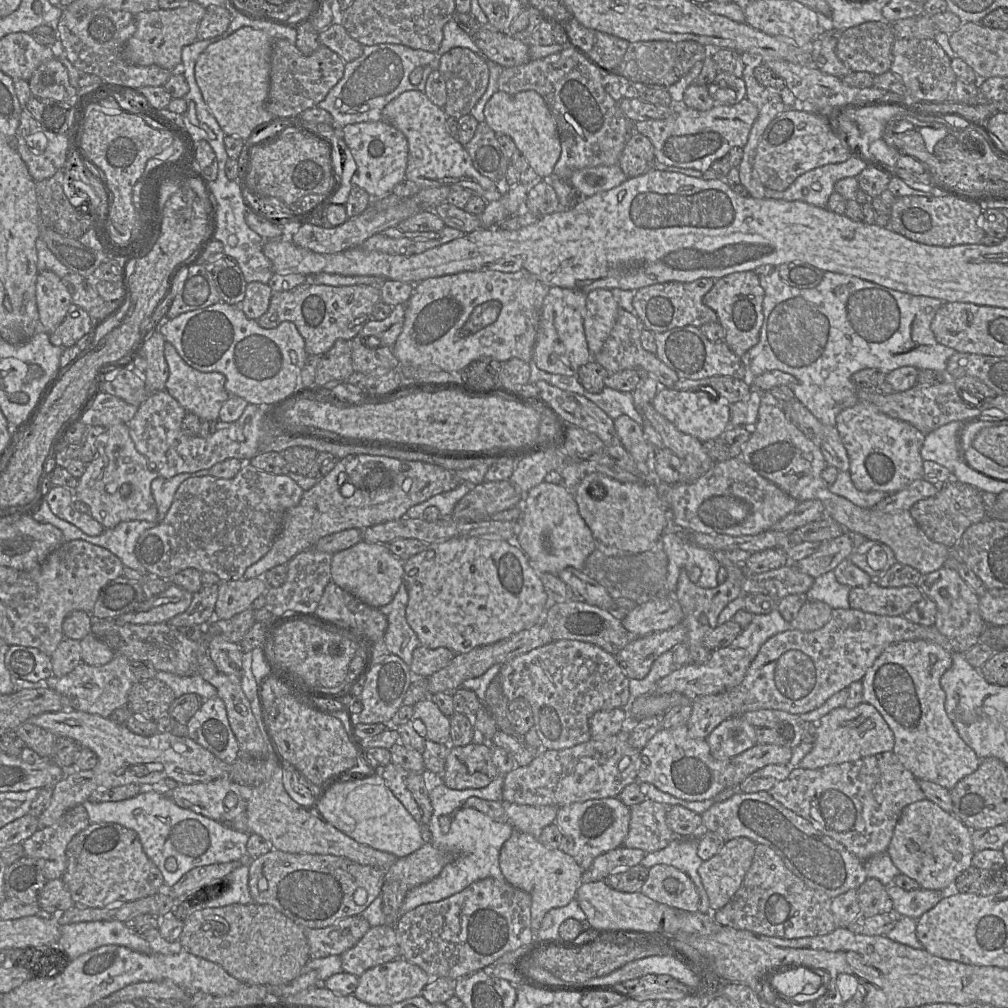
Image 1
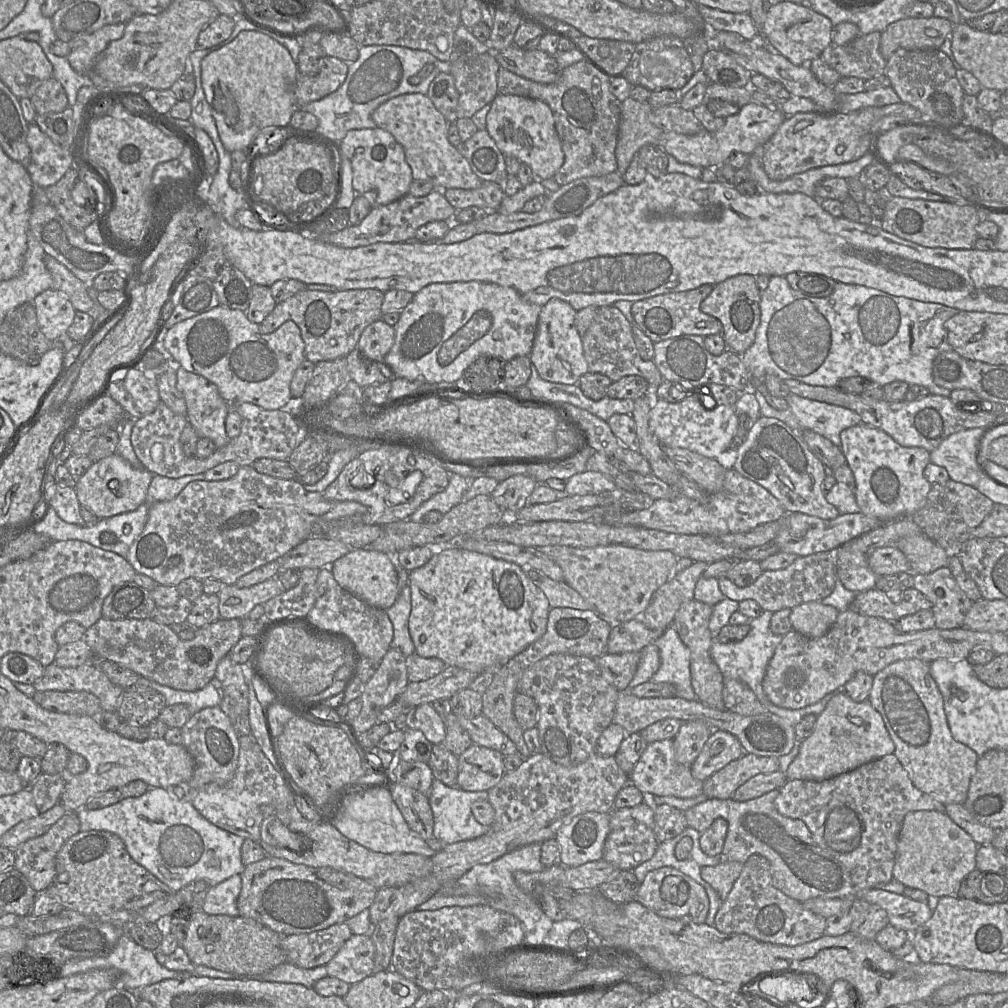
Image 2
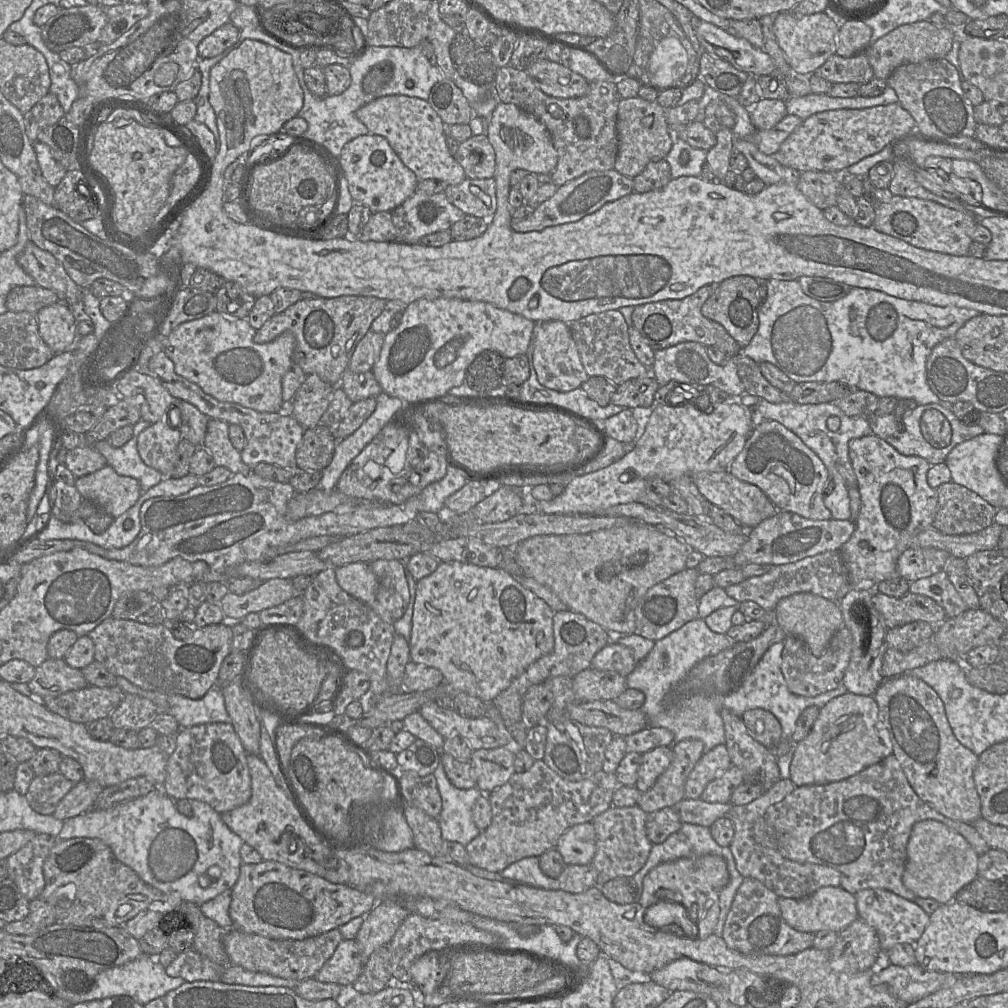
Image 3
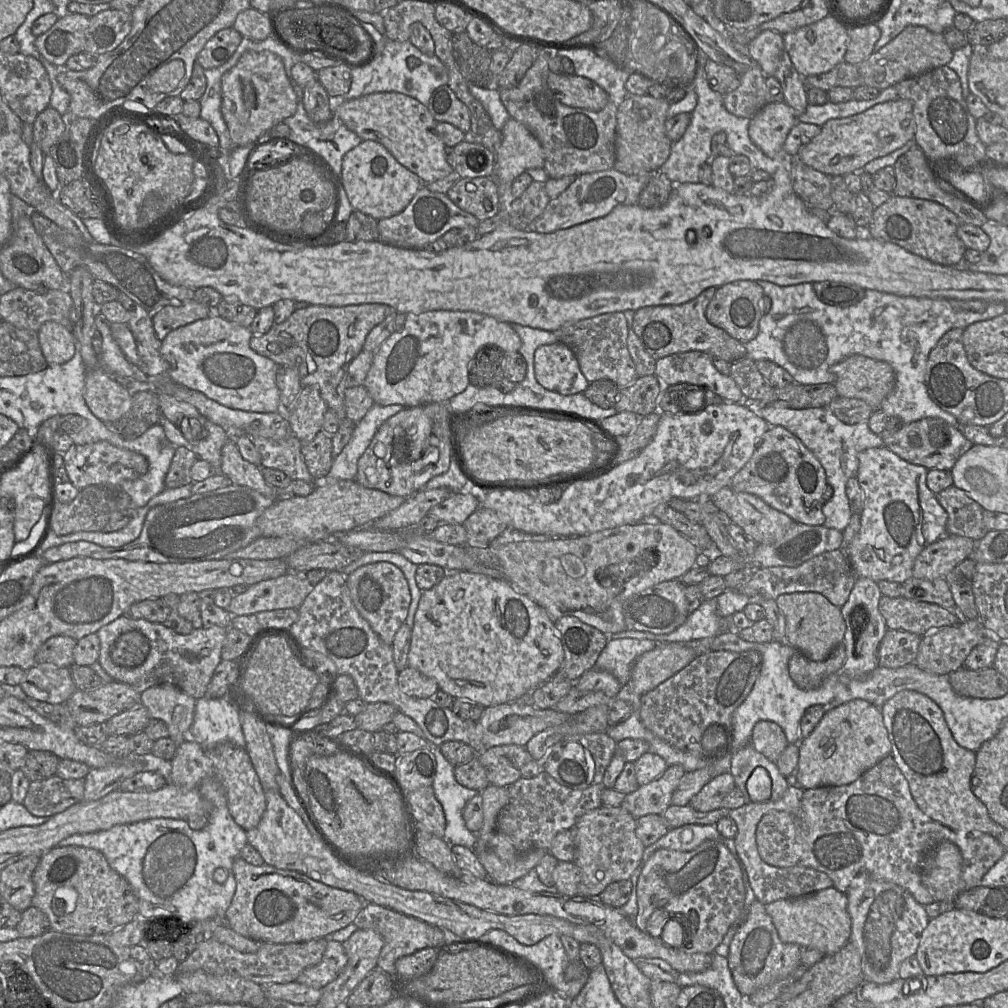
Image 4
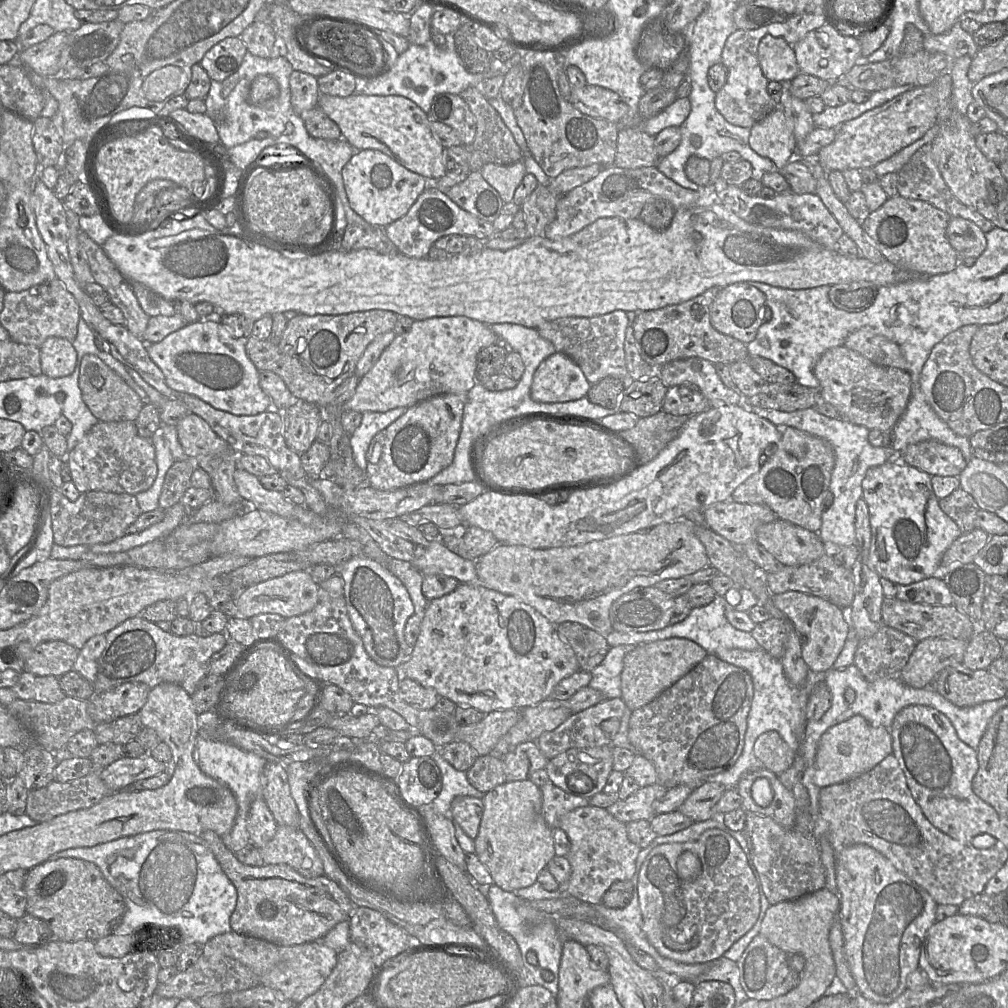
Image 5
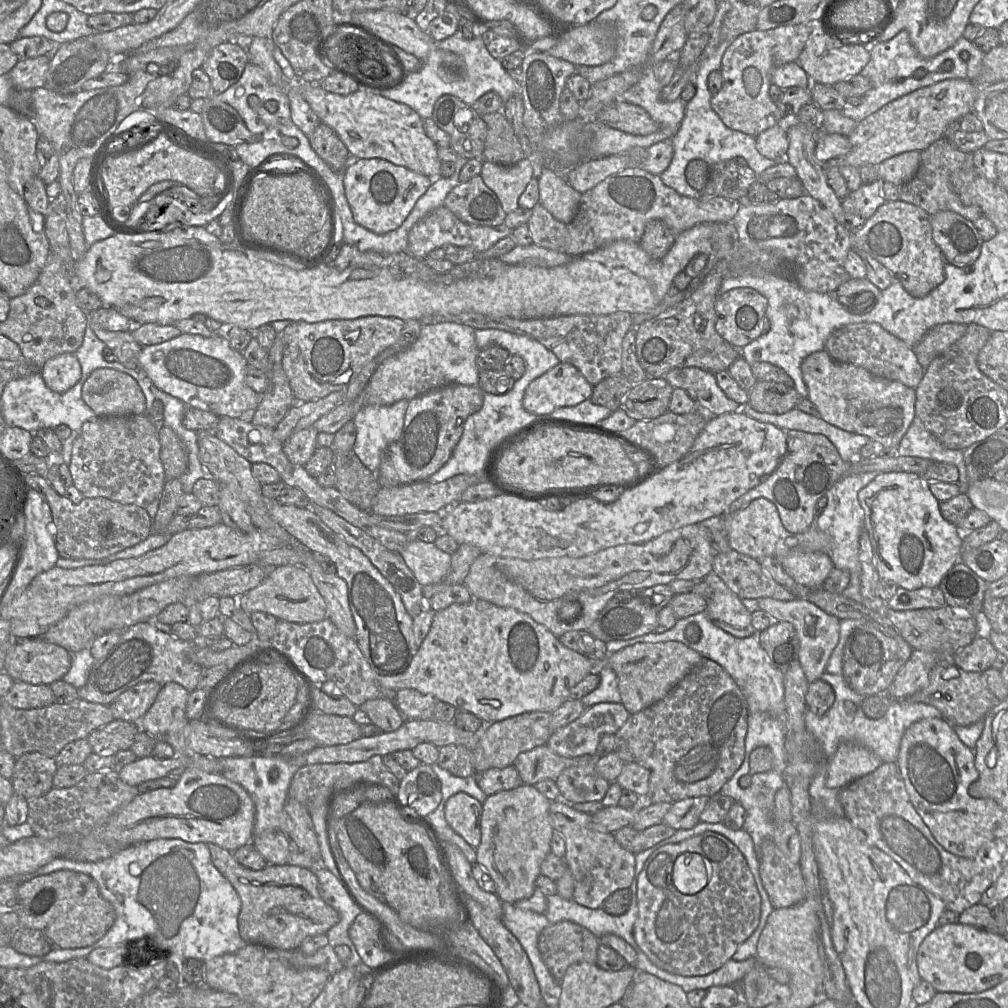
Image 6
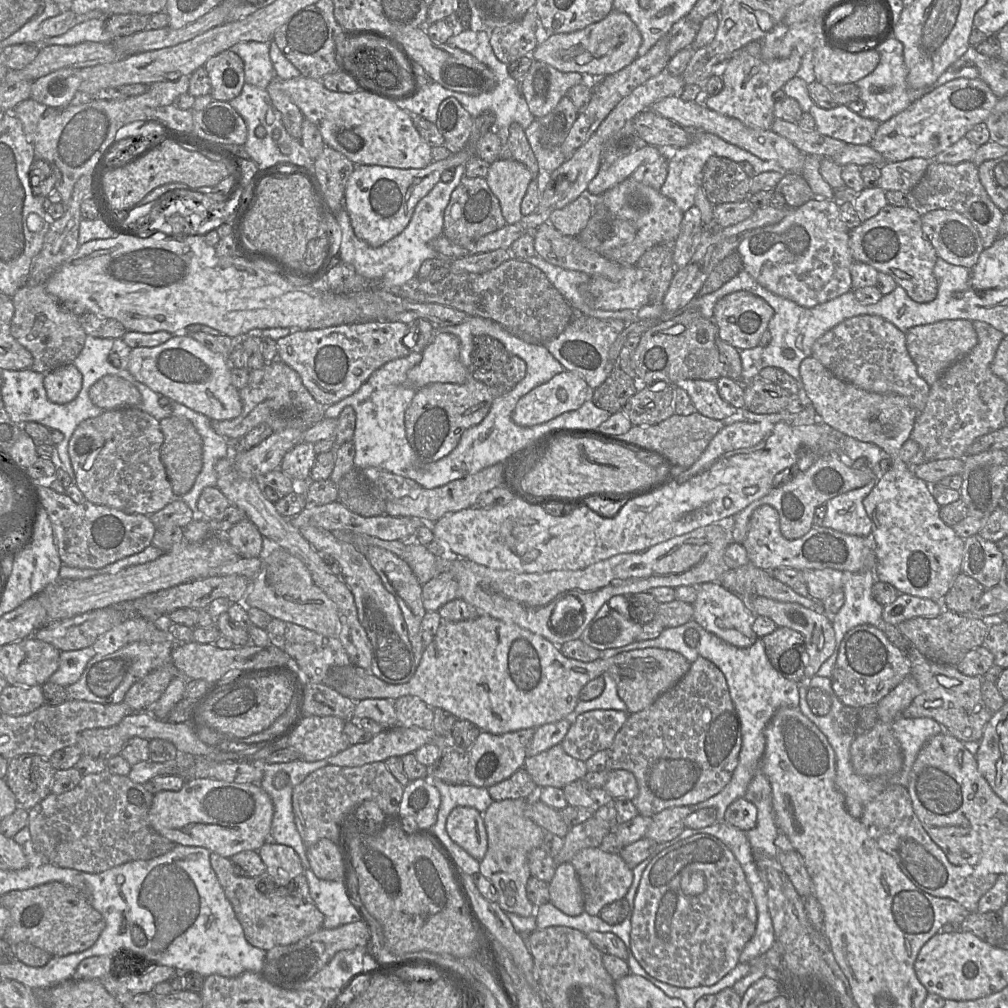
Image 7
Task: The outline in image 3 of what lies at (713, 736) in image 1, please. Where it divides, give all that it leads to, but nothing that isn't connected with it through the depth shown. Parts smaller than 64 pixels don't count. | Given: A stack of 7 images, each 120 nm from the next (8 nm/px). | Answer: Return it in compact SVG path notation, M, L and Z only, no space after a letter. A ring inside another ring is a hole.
M726 744L705 752L685 783L685 799L699 799L706 786L732 766Z

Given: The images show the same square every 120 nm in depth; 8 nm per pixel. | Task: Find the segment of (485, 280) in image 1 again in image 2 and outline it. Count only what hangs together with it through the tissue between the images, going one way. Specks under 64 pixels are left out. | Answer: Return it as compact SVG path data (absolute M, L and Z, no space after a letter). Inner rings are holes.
M475 280L467 282L429 284L415 293L410 303L400 313L400 319L394 326L394 344L389 353L385 356L384 362L391 368L395 377L404 378L409 381L426 381L430 384L456 382L462 377L464 370L481 355L492 355L501 358L506 362L518 356L529 356L536 335L540 311L541 306L527 301L512 287Z

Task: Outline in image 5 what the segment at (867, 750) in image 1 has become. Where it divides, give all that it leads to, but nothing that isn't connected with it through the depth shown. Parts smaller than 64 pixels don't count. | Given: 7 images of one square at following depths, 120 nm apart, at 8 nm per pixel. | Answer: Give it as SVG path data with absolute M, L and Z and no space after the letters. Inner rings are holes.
M861 715L832 726L821 737L815 758L814 783L820 788L855 778L880 763L893 753L889 728L873 726Z

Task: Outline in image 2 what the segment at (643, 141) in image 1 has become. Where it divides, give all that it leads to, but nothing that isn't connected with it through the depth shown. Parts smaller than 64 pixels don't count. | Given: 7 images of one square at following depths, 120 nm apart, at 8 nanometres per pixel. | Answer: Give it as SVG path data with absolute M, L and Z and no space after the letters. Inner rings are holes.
M645 145L633 156L623 179L627 185L637 185L646 178L667 174L669 155L659 145Z

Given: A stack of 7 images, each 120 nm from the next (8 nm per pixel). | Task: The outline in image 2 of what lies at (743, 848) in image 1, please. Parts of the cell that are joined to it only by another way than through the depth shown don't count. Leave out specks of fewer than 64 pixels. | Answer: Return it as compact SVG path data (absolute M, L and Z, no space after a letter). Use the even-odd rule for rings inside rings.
M724 859L716 866L703 867L701 869L701 877L711 885L724 901L730 893L735 881L740 876L743 867L743 863Z

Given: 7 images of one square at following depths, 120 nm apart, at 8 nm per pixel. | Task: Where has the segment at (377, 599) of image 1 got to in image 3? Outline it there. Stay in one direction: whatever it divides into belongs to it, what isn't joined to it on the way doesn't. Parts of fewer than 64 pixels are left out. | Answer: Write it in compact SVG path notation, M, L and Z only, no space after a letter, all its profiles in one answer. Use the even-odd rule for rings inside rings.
M354 562L335 568L336 581L349 595L371 606L379 588L377 576L369 563Z

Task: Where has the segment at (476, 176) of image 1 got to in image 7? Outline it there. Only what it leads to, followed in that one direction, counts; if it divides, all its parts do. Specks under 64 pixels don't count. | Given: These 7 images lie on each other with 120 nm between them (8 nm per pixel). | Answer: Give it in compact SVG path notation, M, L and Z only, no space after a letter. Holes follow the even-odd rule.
M299 76L282 81L282 90L298 106L305 119L319 129L326 146L342 153L355 165L379 165L399 169L421 169L433 162L432 148L421 138L409 114L391 102L360 90L341 93L328 90L321 80Z

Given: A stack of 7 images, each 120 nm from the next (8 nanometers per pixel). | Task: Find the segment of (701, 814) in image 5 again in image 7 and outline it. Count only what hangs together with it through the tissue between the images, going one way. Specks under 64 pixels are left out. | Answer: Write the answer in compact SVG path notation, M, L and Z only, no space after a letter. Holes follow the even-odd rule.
M680 806L665 809L652 818L645 837L656 843L668 842L686 828L684 820L692 813L690 806Z

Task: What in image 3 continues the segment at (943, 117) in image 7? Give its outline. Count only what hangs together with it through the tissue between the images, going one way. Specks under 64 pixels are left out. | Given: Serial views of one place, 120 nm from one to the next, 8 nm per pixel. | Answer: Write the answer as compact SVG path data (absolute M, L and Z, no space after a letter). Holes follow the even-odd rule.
M899 102L865 109L825 111L803 120L772 156L781 165L799 173L820 171L840 175L849 166L880 152L888 145L911 140L915 129L915 120Z

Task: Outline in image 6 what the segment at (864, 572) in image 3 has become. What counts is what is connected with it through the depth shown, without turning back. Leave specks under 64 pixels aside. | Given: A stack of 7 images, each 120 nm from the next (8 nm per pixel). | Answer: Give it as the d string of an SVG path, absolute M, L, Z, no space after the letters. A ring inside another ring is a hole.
M881 472L858 492L865 513L864 529L870 537L879 577L892 580L898 587L907 590L939 586L944 575L961 560L963 533L942 517L940 501L930 491L929 482L912 472Z

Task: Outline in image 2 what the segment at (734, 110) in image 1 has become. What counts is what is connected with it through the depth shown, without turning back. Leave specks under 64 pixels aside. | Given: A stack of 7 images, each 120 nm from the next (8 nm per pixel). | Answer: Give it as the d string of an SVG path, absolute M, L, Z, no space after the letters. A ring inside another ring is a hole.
M750 102L732 116L725 118L724 126L717 132L702 130L696 135L683 135L675 132L664 132L659 146L678 162L691 166L715 168L727 162L734 152L751 155L758 146L763 146L778 130L787 116L782 111L771 111L758 103Z

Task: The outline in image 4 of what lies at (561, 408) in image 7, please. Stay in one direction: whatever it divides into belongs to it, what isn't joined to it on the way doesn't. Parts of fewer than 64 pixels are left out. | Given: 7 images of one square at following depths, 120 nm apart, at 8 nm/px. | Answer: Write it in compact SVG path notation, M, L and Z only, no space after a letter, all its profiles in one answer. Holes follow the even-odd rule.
M559 341L536 349L534 368L538 383L561 395L583 393L589 384L574 352Z

